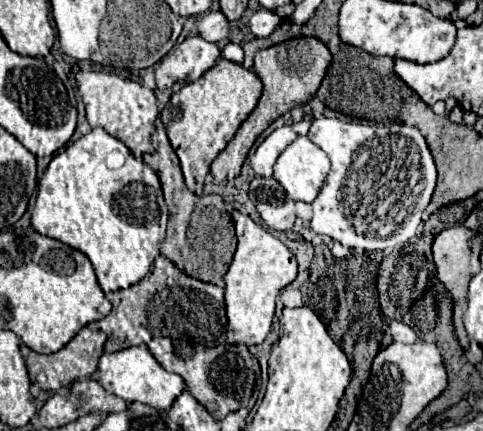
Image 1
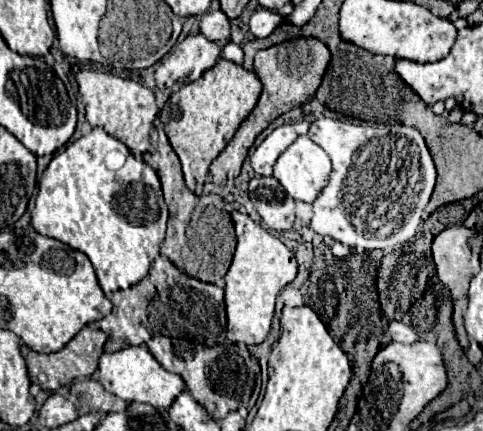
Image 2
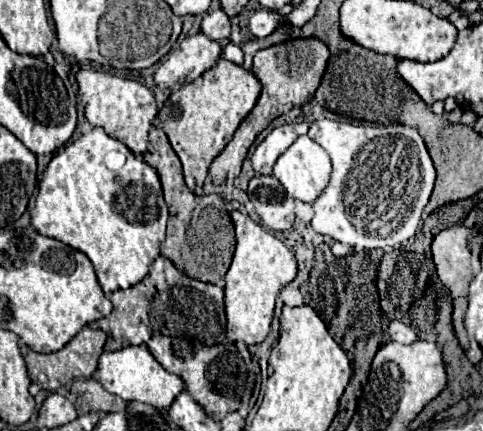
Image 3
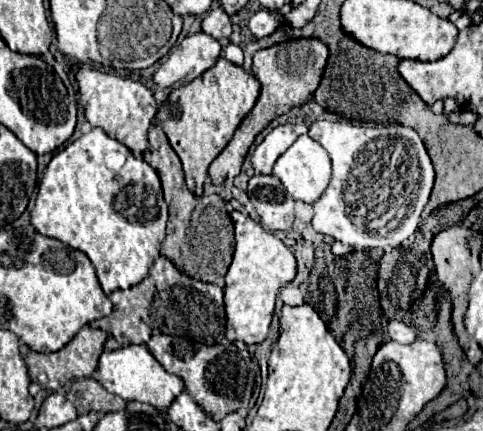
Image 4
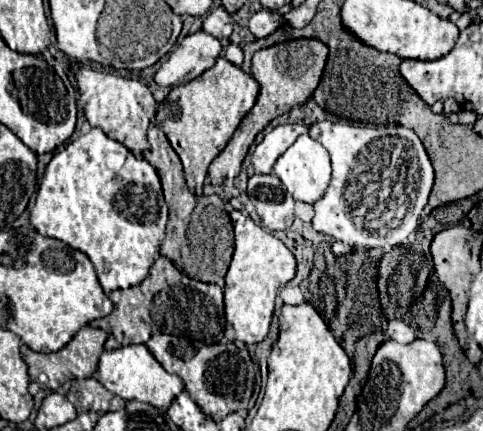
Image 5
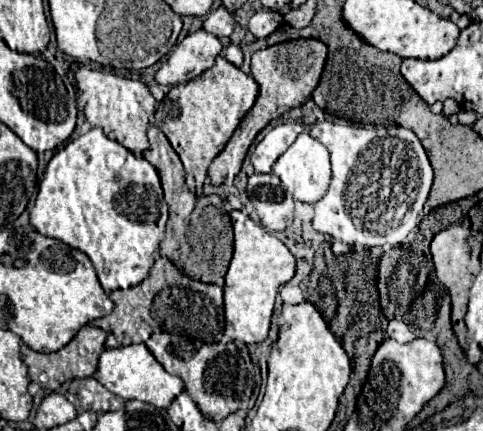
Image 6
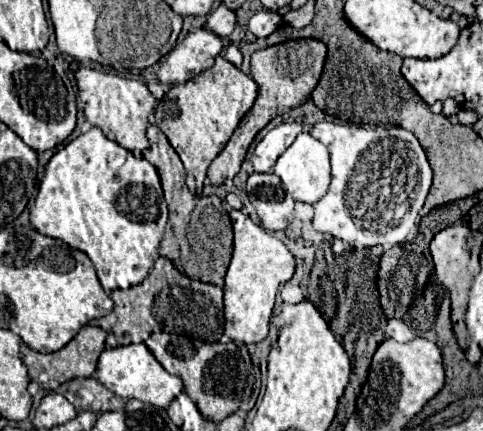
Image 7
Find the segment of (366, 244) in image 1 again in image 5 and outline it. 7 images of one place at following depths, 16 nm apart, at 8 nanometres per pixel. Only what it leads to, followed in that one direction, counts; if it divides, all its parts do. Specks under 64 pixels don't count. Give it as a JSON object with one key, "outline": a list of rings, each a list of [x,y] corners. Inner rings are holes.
{"outline":[[[349,121],[314,122],[308,132],[314,140],[318,140],[332,158],[332,180],[326,194],[314,202],[314,220],[312,226],[316,232],[328,234],[352,248],[396,248],[404,244],[420,226],[422,208],[428,202],[432,184],[434,184],[434,168],[426,154],[422,140],[412,132],[412,128],[404,126],[359,126]]]}

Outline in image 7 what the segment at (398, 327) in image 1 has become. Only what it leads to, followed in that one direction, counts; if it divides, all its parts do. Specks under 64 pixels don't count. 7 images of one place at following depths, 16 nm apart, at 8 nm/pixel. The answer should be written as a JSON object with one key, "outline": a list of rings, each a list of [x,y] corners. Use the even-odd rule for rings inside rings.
{"outline":[[[390,320],[390,322],[388,322],[388,328],[386,328],[386,334],[388,334],[388,338],[394,338],[394,340],[398,340],[398,342],[414,340],[412,330],[410,330],[402,320]]]}

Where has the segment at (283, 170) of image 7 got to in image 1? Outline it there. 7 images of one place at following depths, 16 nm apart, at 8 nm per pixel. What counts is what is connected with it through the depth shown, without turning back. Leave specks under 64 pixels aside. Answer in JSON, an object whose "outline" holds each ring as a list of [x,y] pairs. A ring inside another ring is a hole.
{"outline":[[[298,136],[278,156],[274,178],[282,184],[292,200],[314,202],[328,170],[330,160],[326,154],[316,144],[312,144],[308,136]]]}

